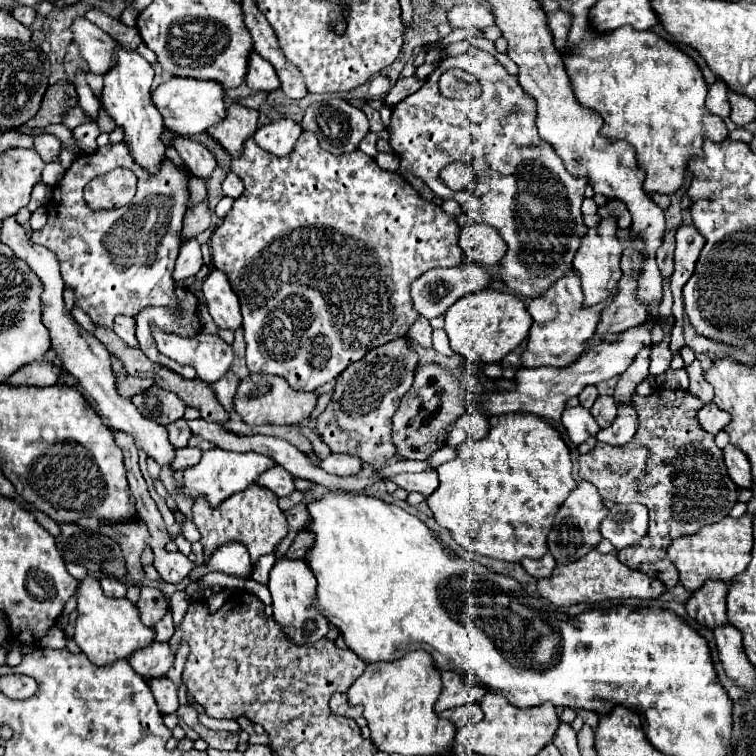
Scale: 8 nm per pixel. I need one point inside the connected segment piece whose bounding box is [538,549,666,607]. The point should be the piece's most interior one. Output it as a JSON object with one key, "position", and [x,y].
{"position":[597,576]}

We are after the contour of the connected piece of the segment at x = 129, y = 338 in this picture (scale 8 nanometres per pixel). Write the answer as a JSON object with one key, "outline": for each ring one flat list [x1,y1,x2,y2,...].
{"outline":[[118,315,114,319,114,333,118,337,122,337,126,345,130,345,130,347,136,347,138,345,138,341,136,341,136,325,134,325,134,319,132,317]]}

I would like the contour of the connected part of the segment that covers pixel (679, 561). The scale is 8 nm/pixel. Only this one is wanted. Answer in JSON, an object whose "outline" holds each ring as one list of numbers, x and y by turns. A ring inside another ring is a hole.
{"outline":[[744,513,738,519,728,515,718,523,704,525,704,529,700,529,694,535,678,537,670,543,668,557,678,567,680,583,690,593,696,591,706,579,730,581,732,577,736,577,738,573,742,573,746,569,746,565,750,563,750,551,752,551,752,543,754,543,752,519,754,519,754,515,750,515,750,513]]}

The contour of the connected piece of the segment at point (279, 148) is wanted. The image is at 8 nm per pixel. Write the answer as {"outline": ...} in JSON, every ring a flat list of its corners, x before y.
{"outline":[[284,117,284,119,258,127,258,131,252,135,252,139,264,151,282,157,292,151,294,141,298,139,300,133,302,133,302,125,290,117]]}

